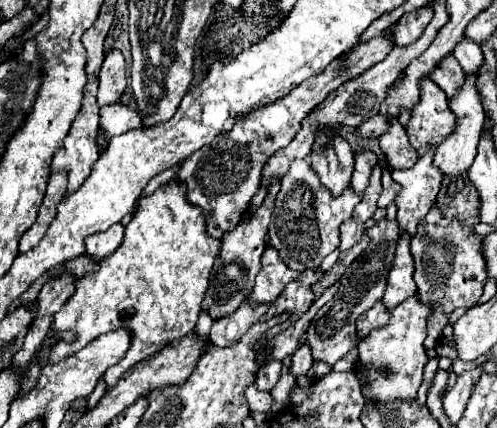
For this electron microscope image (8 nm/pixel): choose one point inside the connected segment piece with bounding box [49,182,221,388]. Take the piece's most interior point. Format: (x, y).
(153, 284)

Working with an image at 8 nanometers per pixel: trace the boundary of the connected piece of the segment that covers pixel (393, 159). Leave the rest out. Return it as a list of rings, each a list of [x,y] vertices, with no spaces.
[[[389,120],[389,122],[391,124],[387,132],[379,136],[381,150],[391,168],[411,168],[411,164],[415,164],[417,160],[417,152],[409,144],[405,128],[399,124],[399,120]]]

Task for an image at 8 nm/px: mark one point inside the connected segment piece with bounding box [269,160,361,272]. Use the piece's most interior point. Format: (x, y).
(304, 227)

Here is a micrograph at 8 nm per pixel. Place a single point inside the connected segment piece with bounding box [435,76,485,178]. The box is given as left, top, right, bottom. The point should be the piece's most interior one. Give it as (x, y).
(454, 155)

